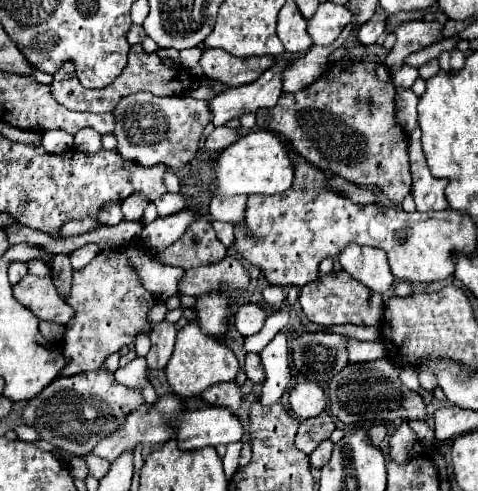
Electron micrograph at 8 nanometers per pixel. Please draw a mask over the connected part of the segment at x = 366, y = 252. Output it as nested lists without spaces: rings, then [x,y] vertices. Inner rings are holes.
[[[349,244],[339,254],[339,264],[355,280],[363,282],[367,288],[379,294],[385,294],[395,280],[389,270],[389,260],[381,248]]]

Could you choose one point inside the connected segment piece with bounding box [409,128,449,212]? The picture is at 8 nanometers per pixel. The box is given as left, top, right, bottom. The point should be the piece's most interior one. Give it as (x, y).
(427, 191)

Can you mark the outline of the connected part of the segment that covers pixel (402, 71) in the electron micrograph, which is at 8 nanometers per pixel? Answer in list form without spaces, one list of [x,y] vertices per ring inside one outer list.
[[[403,66],[403,68],[399,68],[397,72],[393,72],[391,76],[393,76],[393,84],[395,84],[397,88],[411,88],[411,84],[415,82],[415,78],[417,78],[419,74],[417,74],[415,68]]]

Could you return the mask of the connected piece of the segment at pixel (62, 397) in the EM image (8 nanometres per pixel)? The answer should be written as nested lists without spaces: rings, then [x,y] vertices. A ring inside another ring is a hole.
[[[105,368],[93,372],[81,372],[69,378],[57,378],[41,394],[27,400],[23,408],[23,420],[35,428],[41,440],[51,442],[71,456],[89,454],[95,444],[115,432],[123,418],[143,404],[143,396],[137,390],[121,386],[113,374]]]

